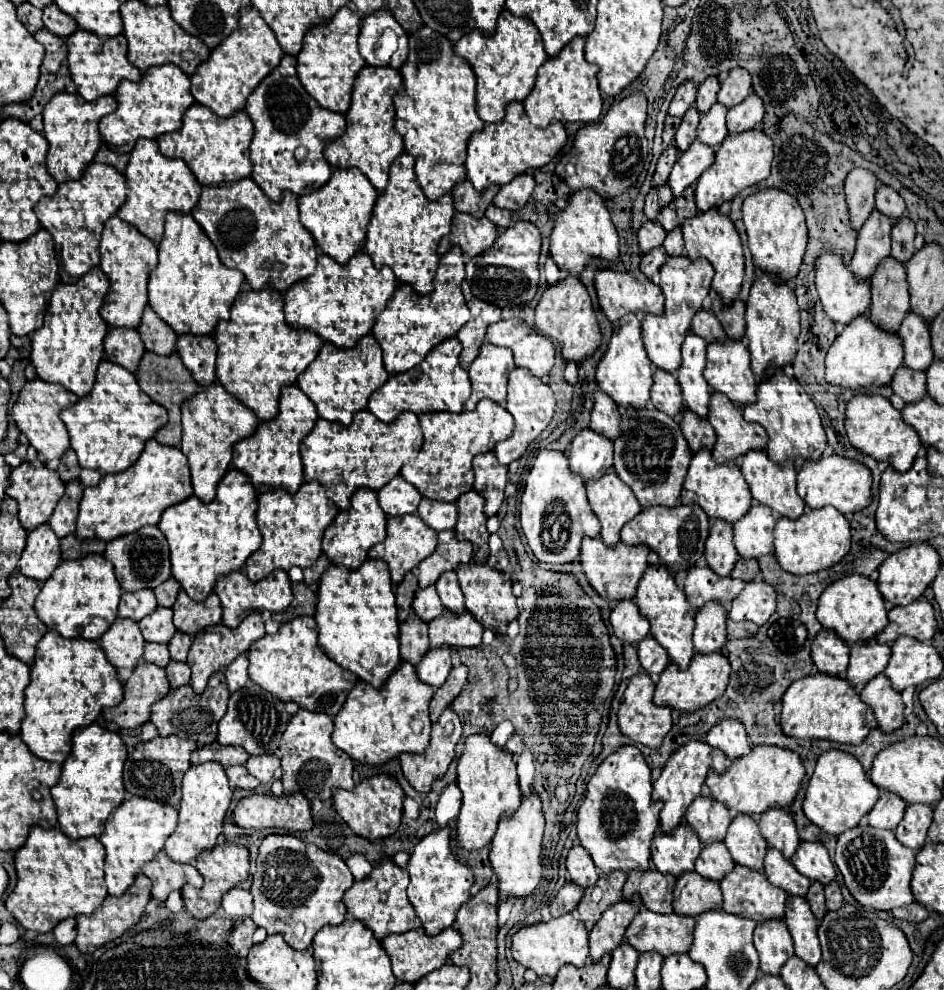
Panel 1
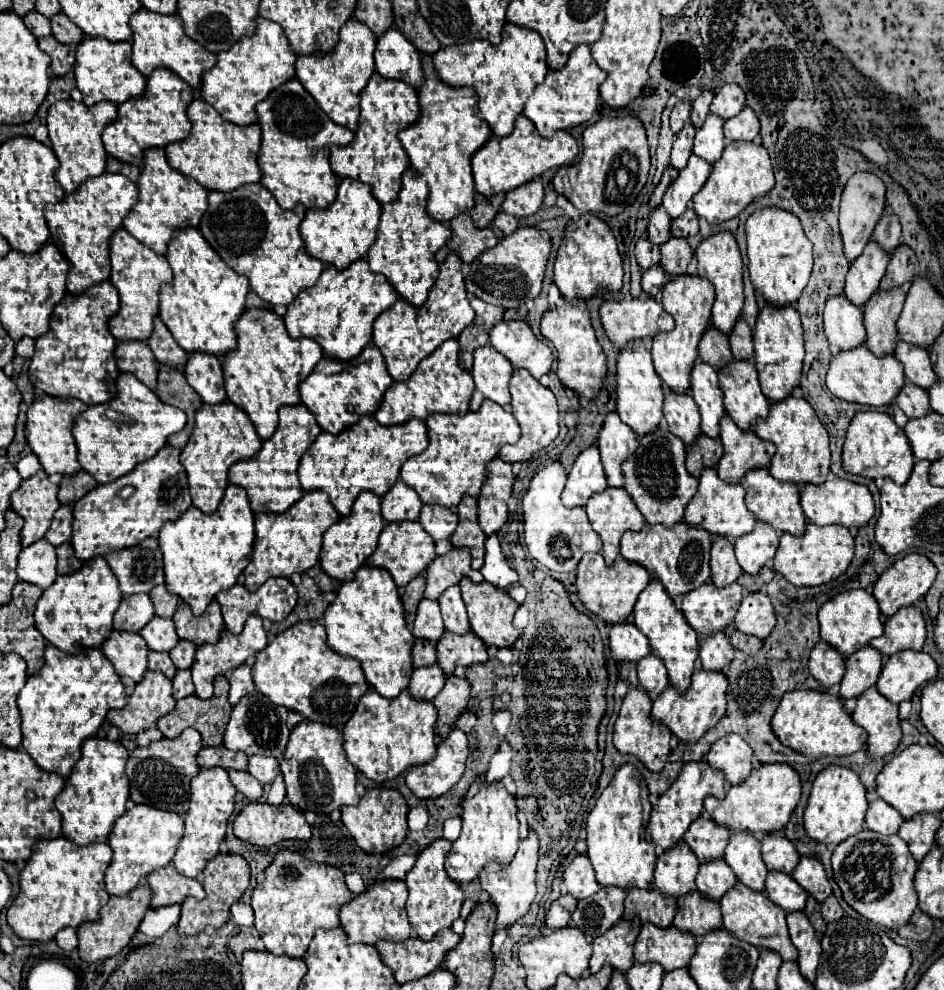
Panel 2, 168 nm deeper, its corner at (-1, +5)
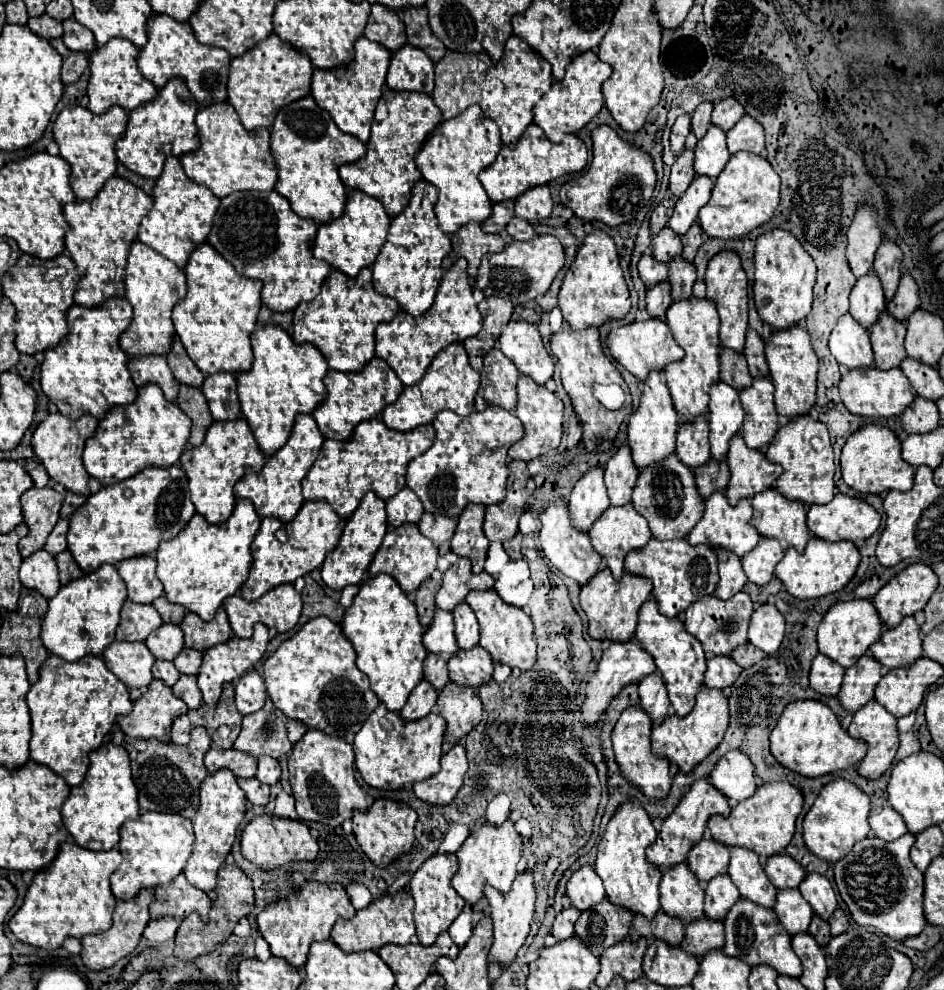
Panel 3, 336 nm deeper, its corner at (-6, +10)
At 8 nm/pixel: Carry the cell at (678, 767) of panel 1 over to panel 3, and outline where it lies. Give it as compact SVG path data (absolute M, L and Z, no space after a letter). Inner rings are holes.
M707 778L695 780L693 786L689 788L689 792L679 800L675 812L671 812L663 820L663 826L661 826L657 840L647 848L647 860L657 864L659 868L669 868L673 864L685 862L691 846L703 838L705 824L707 824L709 816L713 816L713 814L727 816L729 812L731 812L729 802L725 800L725 796L721 796L721 792L717 792L717 788L713 788L713 784L709 784Z

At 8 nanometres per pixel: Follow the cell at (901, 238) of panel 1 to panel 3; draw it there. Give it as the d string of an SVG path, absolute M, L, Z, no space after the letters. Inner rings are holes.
M901 274L901 284L889 302L889 312L897 320L907 320L919 308L919 286L911 274Z

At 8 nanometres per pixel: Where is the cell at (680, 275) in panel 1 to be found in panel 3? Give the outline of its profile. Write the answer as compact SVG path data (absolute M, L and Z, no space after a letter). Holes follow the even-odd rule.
M681 298L675 300L667 310L667 324L685 350L685 356L663 370L665 382L671 390L673 404L681 414L681 420L693 420L699 414L707 414L709 406L709 384L719 376L719 316L713 300L709 298Z

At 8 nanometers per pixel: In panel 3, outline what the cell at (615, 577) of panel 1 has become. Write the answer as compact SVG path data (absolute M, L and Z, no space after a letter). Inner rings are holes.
M603 568L589 580L587 586L581 588L581 608L587 614L589 620L589 634L599 640L631 640L637 628L637 612L641 604L651 596L653 584L645 580L645 576L627 576L623 574L621 580L615 580L609 572L609 568Z

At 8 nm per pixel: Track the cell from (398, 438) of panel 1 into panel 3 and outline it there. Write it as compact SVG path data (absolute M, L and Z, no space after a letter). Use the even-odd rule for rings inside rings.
M373 418L361 422L353 436L345 442L325 440L321 452L303 478L303 498L305 500L325 500L341 518L349 518L365 492L375 492L381 500L391 498L405 486L407 464L423 454L435 440L435 428L431 424L417 426L409 432L397 432L383 424L383 420Z

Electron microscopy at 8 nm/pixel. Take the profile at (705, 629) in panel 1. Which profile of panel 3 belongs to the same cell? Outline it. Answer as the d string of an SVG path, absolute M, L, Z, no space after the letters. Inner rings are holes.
M713 656L707 660L705 686L723 690L737 680L739 672L741 672L741 666L731 656Z

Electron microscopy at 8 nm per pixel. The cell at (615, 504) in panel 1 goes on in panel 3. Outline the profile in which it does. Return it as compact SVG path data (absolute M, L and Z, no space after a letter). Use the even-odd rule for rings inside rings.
M625 504L625 506L611 506L607 508L599 518L597 518L597 524L593 524L593 528L589 530L589 536L591 536L591 544L593 548L605 556L607 560L607 566L611 568L613 576L619 580L621 574L623 574L623 560L625 560L625 554L635 550L635 548L643 548L649 538L651 538L651 532L649 532L649 526L647 526L647 520L639 516L639 512L633 508L633 504Z

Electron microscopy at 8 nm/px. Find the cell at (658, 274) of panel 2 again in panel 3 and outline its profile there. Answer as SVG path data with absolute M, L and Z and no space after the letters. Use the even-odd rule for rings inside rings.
M667 280L661 282L661 284L655 284L653 288L647 288L647 310L649 310L649 316L661 318L671 302L673 302L671 284Z

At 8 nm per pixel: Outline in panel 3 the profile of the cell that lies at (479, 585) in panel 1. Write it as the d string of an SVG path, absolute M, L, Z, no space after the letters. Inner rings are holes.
M495 590L469 592L469 596L465 600L473 608L473 612L479 620L479 626L481 626L479 646L483 646L491 654L493 660L499 660L501 664L507 664L509 668L531 670L535 656L537 656L537 642L533 638L531 618L521 608L507 604Z

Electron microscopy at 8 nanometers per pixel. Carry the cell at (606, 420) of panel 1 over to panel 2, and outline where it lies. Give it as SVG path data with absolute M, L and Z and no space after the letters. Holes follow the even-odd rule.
M608 413L598 437L598 449L602 455L604 473L608 479L608 487L624 487L624 475L620 465L636 451L638 439L628 425L624 425L618 413Z

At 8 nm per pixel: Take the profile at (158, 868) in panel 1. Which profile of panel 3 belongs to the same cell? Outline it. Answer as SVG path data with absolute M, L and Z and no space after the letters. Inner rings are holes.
M185 874L173 878L169 884L161 884L155 888L155 900L149 906L153 918L161 916L175 916L185 918L191 912L199 912L203 920L207 920L211 908L211 900L199 888L193 888Z

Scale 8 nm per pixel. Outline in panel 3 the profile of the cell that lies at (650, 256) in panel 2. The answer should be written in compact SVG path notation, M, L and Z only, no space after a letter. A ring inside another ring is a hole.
M651 254L641 256L641 260L639 260L639 276L641 276L645 286L653 286L657 282L667 280L667 272L669 272L667 262L655 260L655 256L651 256Z

